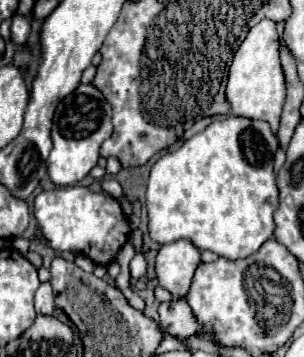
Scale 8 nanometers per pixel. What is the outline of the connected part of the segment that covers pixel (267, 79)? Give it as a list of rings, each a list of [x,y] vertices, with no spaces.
[[[264,18],[254,28],[250,28],[246,40],[234,54],[228,72],[226,96],[232,114],[254,120],[266,120],[272,126],[272,130],[278,130],[282,106],[286,100],[286,78],[280,64],[280,34],[276,30],[276,22]]]

